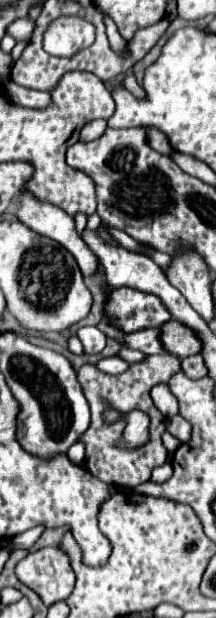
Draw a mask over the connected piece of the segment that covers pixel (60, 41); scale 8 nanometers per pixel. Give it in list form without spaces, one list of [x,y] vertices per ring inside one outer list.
[[[62,16],[51,22],[43,36],[43,47],[53,56],[68,57],[95,41],[95,25],[79,17]]]

